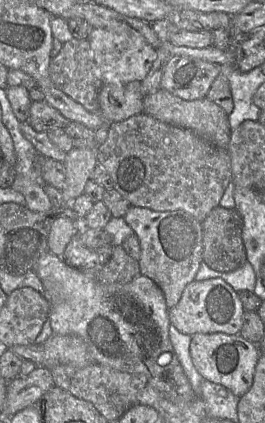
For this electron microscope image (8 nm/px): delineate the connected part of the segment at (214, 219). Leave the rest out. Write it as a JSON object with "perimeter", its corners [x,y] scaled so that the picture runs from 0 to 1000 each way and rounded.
{"perimeter":[[[830,485],[758,525],[766,617],[804,638],[872,643],[928,617],[913,518],[887,492]]]}

